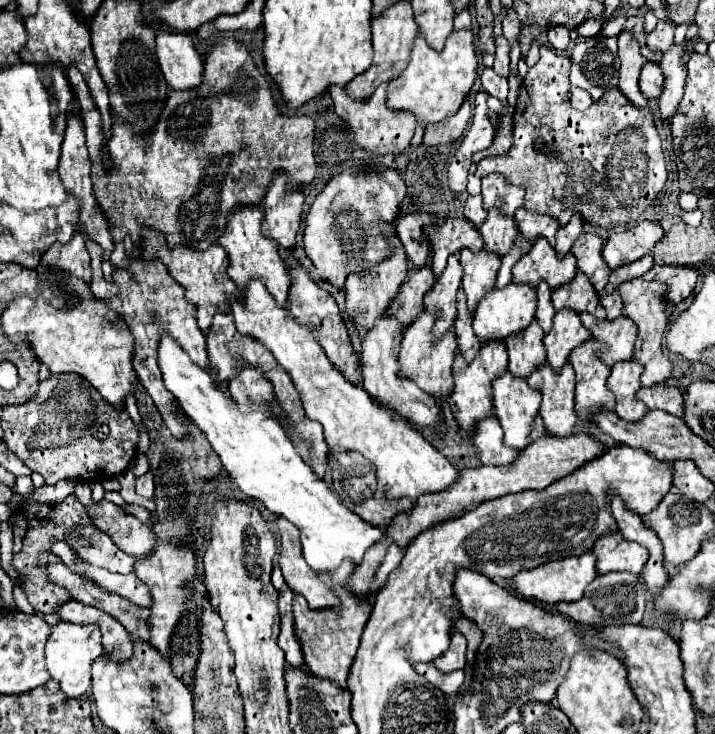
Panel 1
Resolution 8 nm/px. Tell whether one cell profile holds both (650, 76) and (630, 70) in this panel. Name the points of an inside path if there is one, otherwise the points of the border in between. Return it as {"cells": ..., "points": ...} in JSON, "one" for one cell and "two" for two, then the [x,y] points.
{"cells":"two","points":[[648,99],[642,94],[642,91],[640,90],[639,77],[642,68],[649,61]]}

